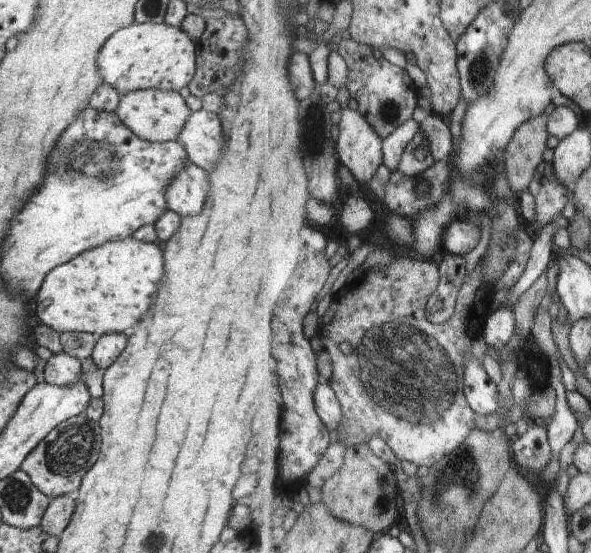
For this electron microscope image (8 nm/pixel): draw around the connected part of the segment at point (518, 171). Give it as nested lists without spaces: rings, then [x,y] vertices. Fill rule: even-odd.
[[[545,112],[532,118],[520,127],[508,145],[508,179],[512,189],[520,195],[530,192],[536,171],[544,162],[548,141],[553,135],[549,128],[550,121],[551,115]]]

